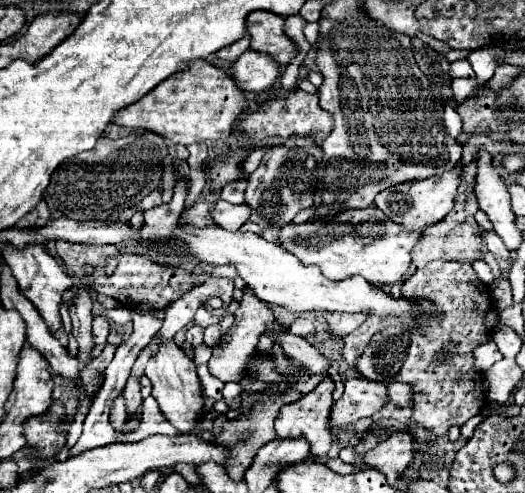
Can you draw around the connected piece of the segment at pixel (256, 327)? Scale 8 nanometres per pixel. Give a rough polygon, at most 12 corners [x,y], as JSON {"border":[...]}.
{"border":[[243,288],[235,322],[221,336],[209,372],[239,382],[273,306]]}

